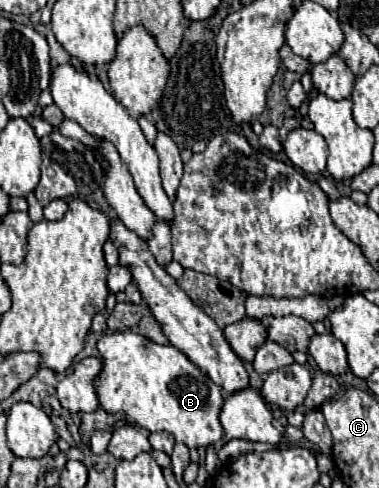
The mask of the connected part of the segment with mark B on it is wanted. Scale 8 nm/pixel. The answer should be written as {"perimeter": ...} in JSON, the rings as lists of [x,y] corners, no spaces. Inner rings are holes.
{"perimeter":[[[126,330],[104,334],[98,340],[102,370],[94,378],[100,408],[120,414],[126,422],[136,422],[148,432],[168,432],[188,448],[210,446],[224,436],[218,420],[224,392],[188,356],[172,344],[156,344],[150,338]]]}

